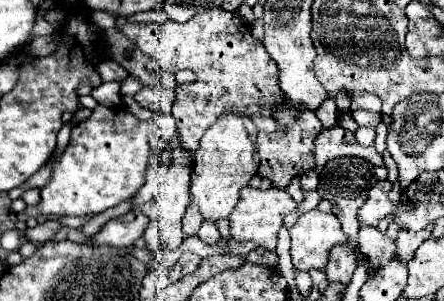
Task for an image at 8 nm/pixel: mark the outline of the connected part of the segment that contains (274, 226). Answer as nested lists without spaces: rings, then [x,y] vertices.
[[[245,187],[241,191],[241,199],[235,205],[235,209],[229,215],[229,223],[231,223],[231,237],[237,241],[255,241],[257,245],[273,251],[277,247],[277,233],[283,225],[285,215],[289,215],[293,209],[297,207],[297,203],[291,199],[291,195],[285,189],[253,189],[253,187]]]

